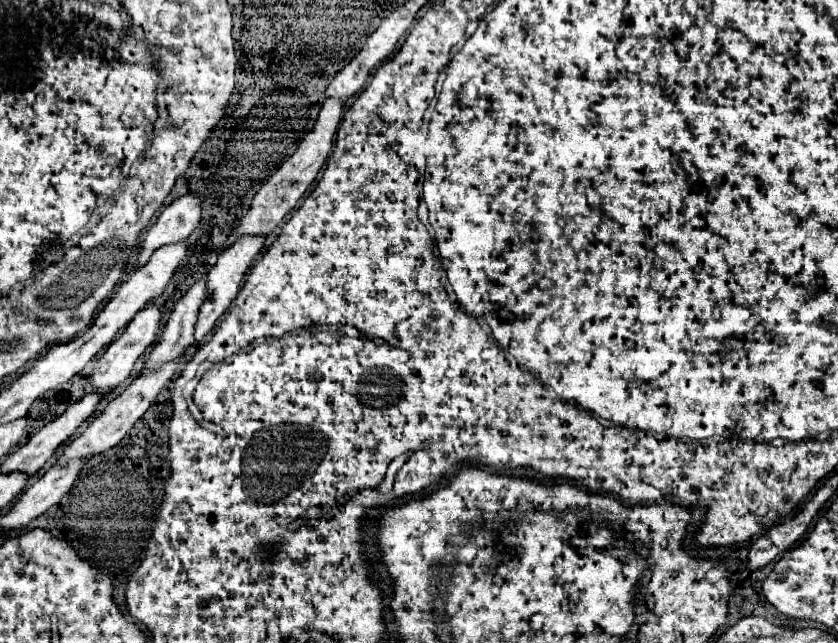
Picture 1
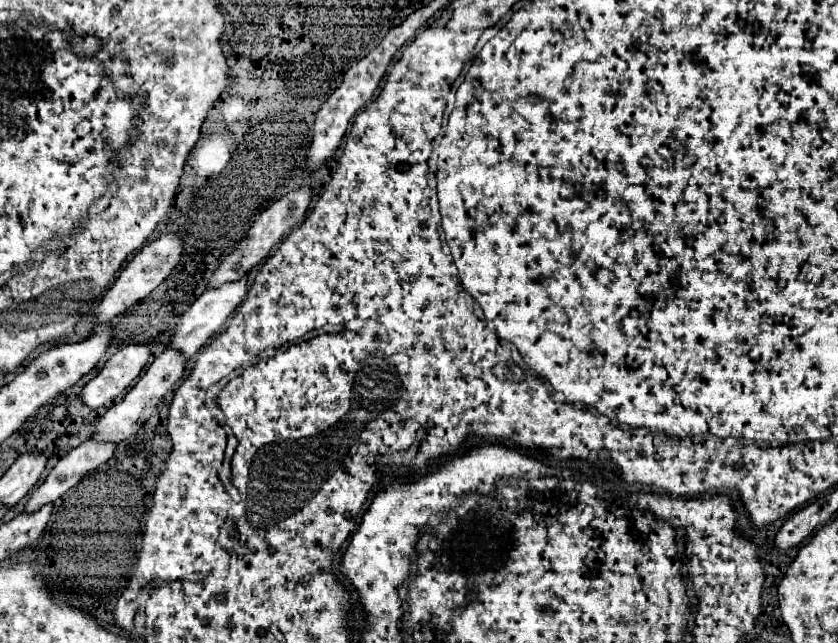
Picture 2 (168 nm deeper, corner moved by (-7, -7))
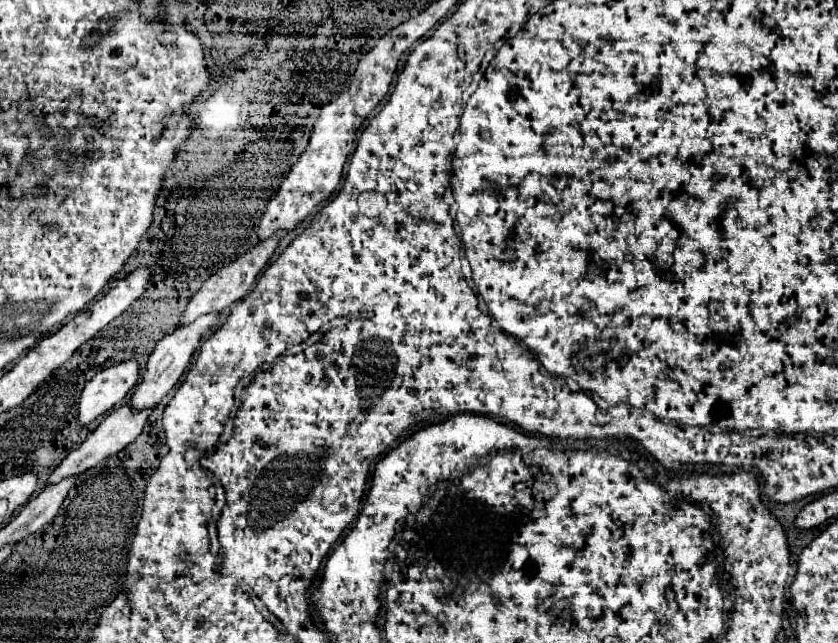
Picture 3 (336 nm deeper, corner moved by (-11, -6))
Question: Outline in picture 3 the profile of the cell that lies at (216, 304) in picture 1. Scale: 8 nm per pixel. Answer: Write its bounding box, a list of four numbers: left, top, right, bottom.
[129,314,221,410]

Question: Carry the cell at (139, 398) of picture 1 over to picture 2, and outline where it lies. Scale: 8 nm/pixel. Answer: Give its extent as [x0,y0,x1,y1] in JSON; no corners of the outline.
[25,439,117,511]

